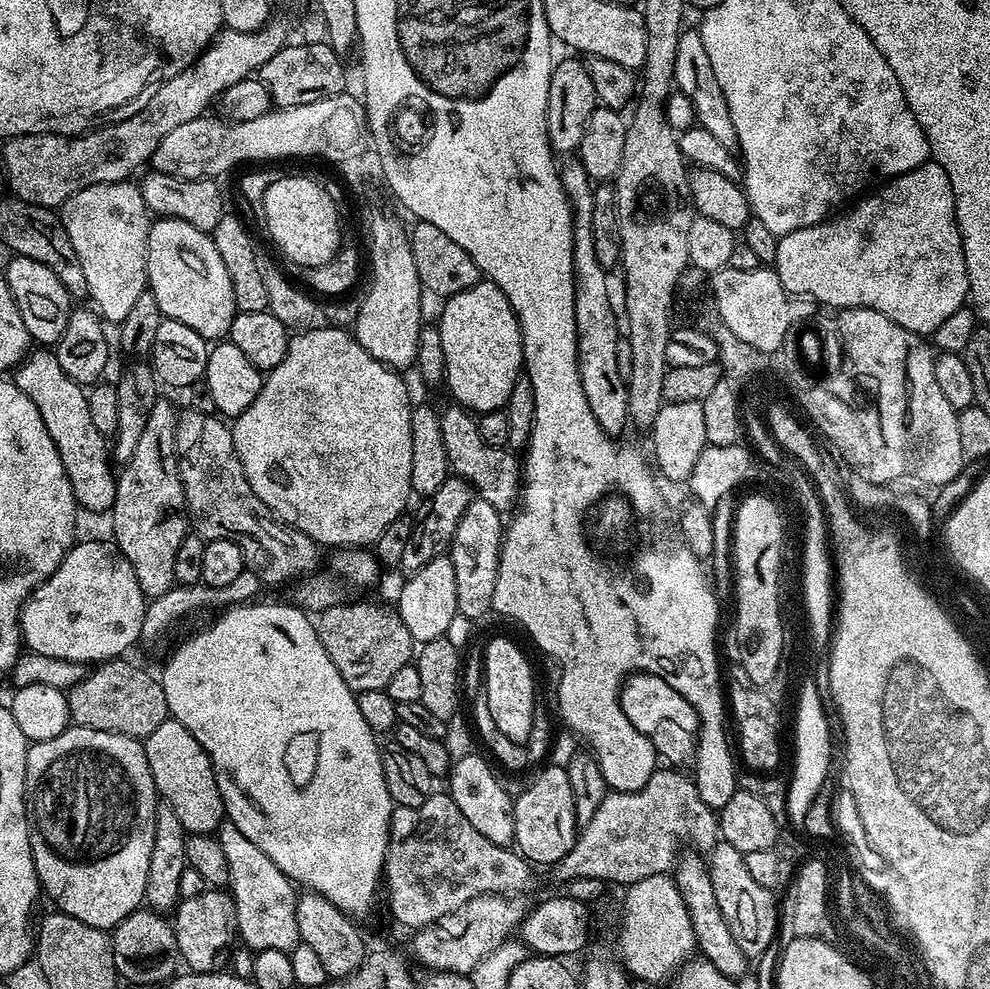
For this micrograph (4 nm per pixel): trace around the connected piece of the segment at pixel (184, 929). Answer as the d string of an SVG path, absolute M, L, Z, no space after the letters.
M205 890L194 898L183 898L174 909L176 941L180 951L179 959L184 960L193 972L219 972L228 960L232 943L237 943L236 901L227 891Z

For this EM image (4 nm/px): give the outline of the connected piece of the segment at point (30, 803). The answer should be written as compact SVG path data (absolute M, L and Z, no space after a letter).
M70 726L58 738L35 741L26 754L26 782L24 783L24 805L28 815L28 833L30 834L30 850L34 858L36 873L40 879L40 887L45 897L53 900L59 911L78 918L78 922L86 922L86 926L94 926L111 930L122 922L130 913L145 903L148 891L148 875L150 874L150 854L154 850L154 826L156 825L156 805L158 793L154 786L154 778L150 774L150 766L146 762L146 754L141 741L133 736L123 736L102 730L90 730Z

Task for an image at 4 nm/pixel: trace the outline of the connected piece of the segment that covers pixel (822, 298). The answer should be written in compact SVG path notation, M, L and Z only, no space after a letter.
M935 162L918 166L901 176L893 176L891 180L887 181L885 188L888 189L881 196L865 195L859 201L861 204L857 208L850 209L845 216L836 214L822 221L820 224L806 226L802 230L794 230L790 234L779 237L778 254L776 255L774 271L778 274L782 286L786 286L786 290L796 296L806 296L809 300L815 300L817 305L824 307L825 304L826 307L832 308L831 310L842 308L869 308L870 310L878 310L882 314L886 314L886 318L890 318L890 322L898 322L898 326L902 326L906 330L917 332L920 336L928 338L931 337L934 330L938 330L938 325L944 319L950 318L950 314L954 314L954 310L965 307L966 301L970 296L964 247L962 246L962 238L960 237L960 227L956 221L954 190L950 186L950 178L946 174L946 170L942 170L942 166Z

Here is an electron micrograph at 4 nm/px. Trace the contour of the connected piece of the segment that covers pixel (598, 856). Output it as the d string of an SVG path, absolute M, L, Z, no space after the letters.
M658 768L653 772L646 784L636 792L609 791L602 806L588 824L579 829L576 845L555 865L554 872L561 882L574 878L598 878L609 885L627 886L634 882L642 882L642 878L665 875L674 867L679 857L680 846L689 842L688 846L700 852L711 851L719 841L719 819L715 809L702 802L700 791L695 781L684 776L676 768Z

